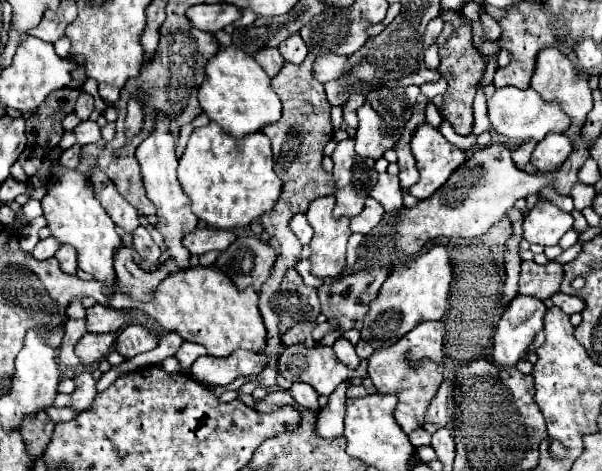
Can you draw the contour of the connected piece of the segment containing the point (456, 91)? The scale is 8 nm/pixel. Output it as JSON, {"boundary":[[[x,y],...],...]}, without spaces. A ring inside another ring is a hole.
{"boundary":[[[465,24],[465,26],[453,30],[453,36],[439,50],[439,56],[441,56],[441,64],[439,64],[437,72],[441,74],[441,78],[447,80],[447,90],[443,94],[443,98],[445,98],[443,116],[457,134],[469,136],[471,128],[473,128],[473,98],[477,92],[477,84],[485,74],[485,58],[471,42],[471,28]]]}

